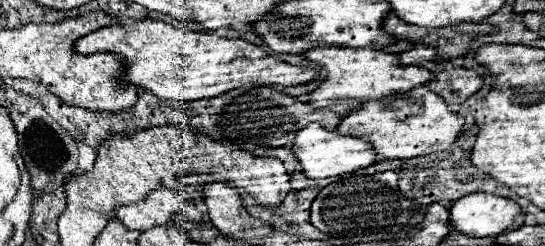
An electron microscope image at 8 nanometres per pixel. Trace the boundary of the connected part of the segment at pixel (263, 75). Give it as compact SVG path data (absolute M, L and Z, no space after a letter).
M138 20L132 24L112 24L100 28L76 42L76 52L116 52L128 62L124 80L140 86L158 98L194 102L202 98L214 98L234 88L248 84L268 86L298 86L318 78L316 66L292 66L270 54L260 46L250 44L242 38L222 38L210 32L192 32L186 28L170 26L162 20Z

